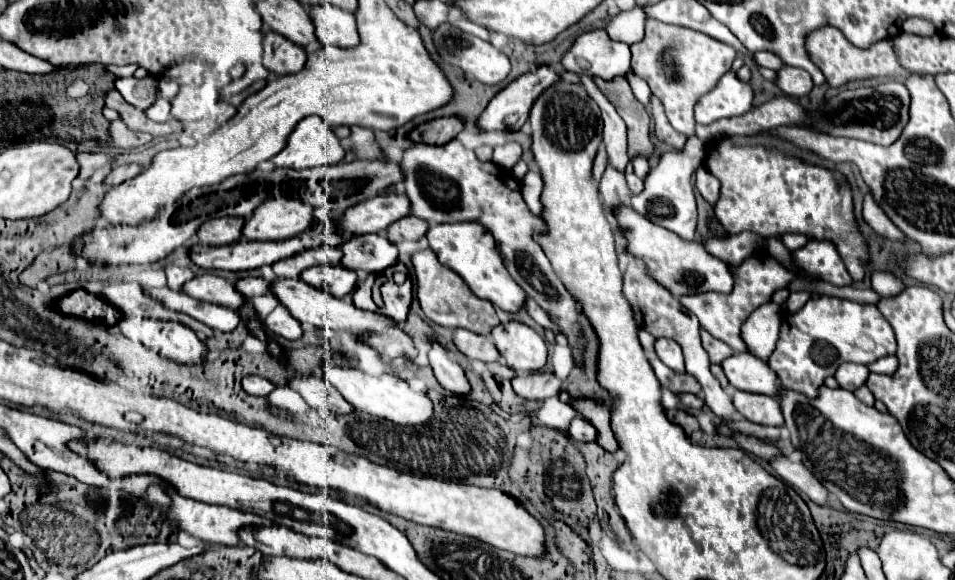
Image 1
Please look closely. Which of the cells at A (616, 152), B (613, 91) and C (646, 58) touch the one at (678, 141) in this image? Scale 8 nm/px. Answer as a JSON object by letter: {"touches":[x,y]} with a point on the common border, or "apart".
{"A":"apart","B":{"touches":[652,125]},"C":{"touches":[667,117]}}

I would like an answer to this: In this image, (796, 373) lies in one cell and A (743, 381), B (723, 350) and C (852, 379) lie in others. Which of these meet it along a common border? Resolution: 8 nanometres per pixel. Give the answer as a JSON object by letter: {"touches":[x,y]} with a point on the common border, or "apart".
{"A":{"touches":[775,373]},"B":"apart","C":{"touches":[849,362]}}

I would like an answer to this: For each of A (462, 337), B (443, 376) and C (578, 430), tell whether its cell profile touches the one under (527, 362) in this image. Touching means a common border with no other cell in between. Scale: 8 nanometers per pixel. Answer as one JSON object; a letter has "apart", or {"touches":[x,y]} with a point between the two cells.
{"A":{"touches":[495,346]},"B":"apart","C":"apart"}

